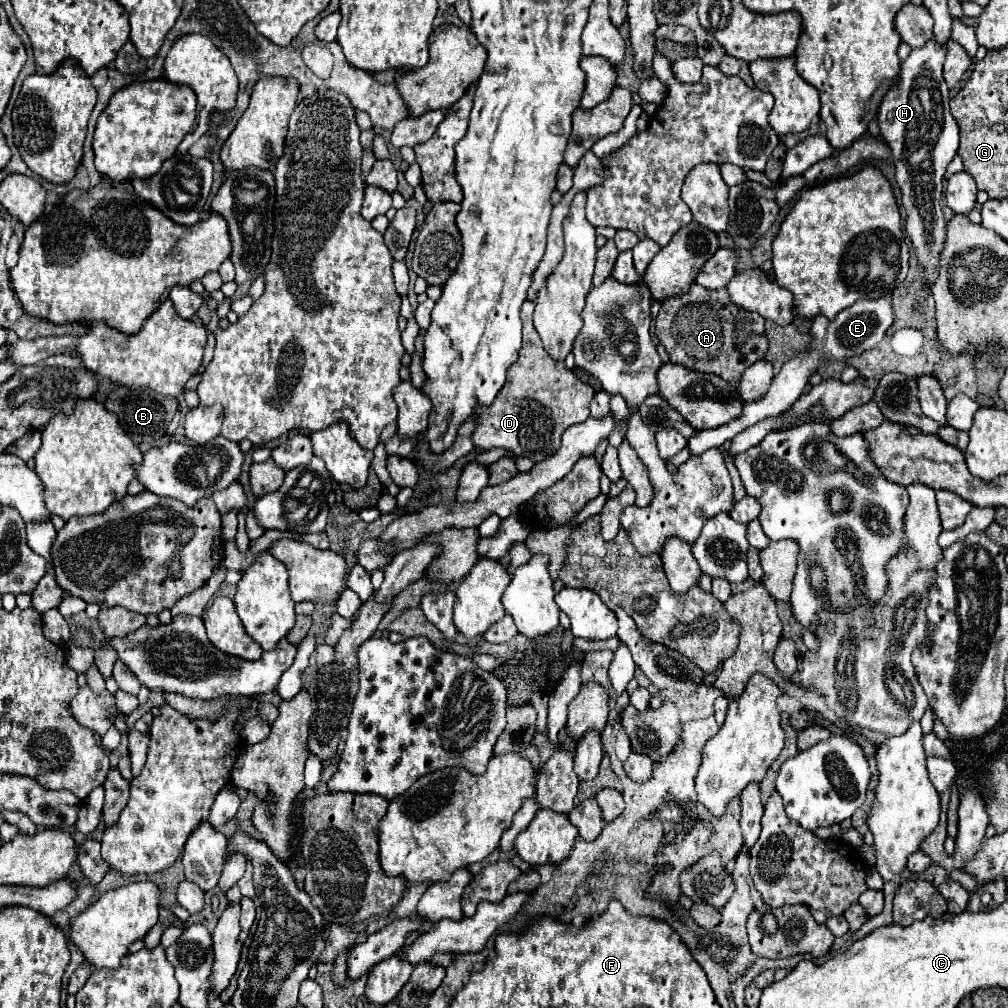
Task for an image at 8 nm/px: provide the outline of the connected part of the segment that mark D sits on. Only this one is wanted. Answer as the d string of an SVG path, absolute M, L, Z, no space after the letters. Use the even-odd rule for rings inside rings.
M534 302L522 304L522 324L524 340L520 348L520 358L510 366L506 384L498 392L490 406L476 408L470 418L476 428L472 432L472 444L478 450L504 448L514 458L528 458L534 464L546 460L560 448L562 434L574 422L584 422L590 416L590 402L594 398L594 388L584 384L574 376L572 370L558 362L542 350L542 340L532 324Z

